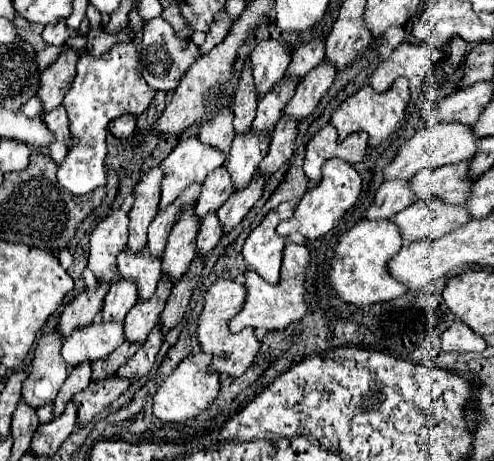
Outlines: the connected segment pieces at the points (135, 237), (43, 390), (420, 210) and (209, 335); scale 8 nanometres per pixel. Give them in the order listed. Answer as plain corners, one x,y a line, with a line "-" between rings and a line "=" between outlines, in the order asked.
152,167
134,187
134,205
130,209
130,237
128,249
140,251
146,247
146,229
150,221
156,217
160,203
160,183
162,169
=
58,329
50,333
42,333
32,361
32,373
24,381
22,399
32,407
42,407
56,399
60,385
68,377
68,365
60,355
62,335
=
416,201
410,207
402,209
394,217
404,241
422,241
438,239
456,227
470,221
468,213
462,207
452,207
442,201
=
218,279
214,281
204,295
204,309
198,317
198,327
196,327
196,337
200,341
200,347
204,353
212,353
212,367
218,373
226,373
232,377
242,375
252,361
256,359
256,353
260,349
260,341
254,337
254,333
230,333
228,329
228,319
234,317
246,299
246,289
244,285
232,281
232,279

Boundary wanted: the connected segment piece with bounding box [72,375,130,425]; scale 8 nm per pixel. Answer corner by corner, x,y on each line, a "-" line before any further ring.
106,377
106,381
92,381
82,393
74,395
74,405
78,407
78,423
86,425
96,417
104,407
108,407
122,391
126,391
130,381
120,377

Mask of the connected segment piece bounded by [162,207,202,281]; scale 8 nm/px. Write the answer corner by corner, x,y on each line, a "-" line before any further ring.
188,207
182,211
182,217
170,231
162,255
162,271
172,281
178,281
186,273
190,261
196,257
196,235
200,225
202,221
194,217
194,207

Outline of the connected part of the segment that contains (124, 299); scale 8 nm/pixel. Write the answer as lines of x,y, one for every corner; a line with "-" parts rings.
118,277
114,285
110,285
110,291
104,299
102,315
104,321
124,321
126,313
136,305
138,301
138,287
134,281
126,281
124,277

